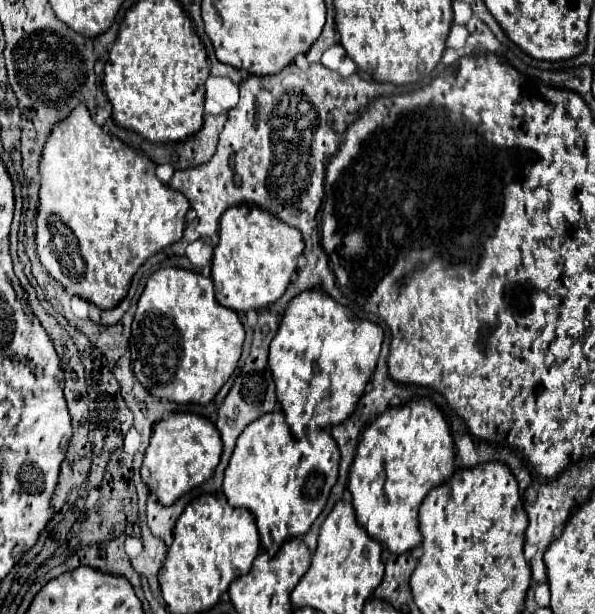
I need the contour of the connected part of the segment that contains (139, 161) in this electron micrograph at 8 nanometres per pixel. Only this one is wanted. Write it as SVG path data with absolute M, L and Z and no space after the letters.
M79 104L69 120L57 124L57 128L53 128L53 132L49 134L49 140L45 142L45 148L43 148L43 158L41 158L41 188L39 188L39 212L37 212L37 254L39 254L39 260L41 264L45 266L45 270L69 292L69 294L75 294L75 296L81 296L85 298L87 302L99 306L99 308L113 308L117 306L125 296L127 296L127 290L131 286L131 278L133 274L139 270L139 266L153 254L161 252L163 248L171 246L173 242L181 240L183 236L183 226L185 226L185 214L189 210L189 200L169 188L167 184L163 184L157 174L155 174L155 164L153 160L149 160L145 154L139 154L135 152L133 148L129 148L127 144L123 144L119 138L115 136L109 136L107 132L101 130L101 126L97 126L93 120L91 120L91 114L87 110L85 104Z

